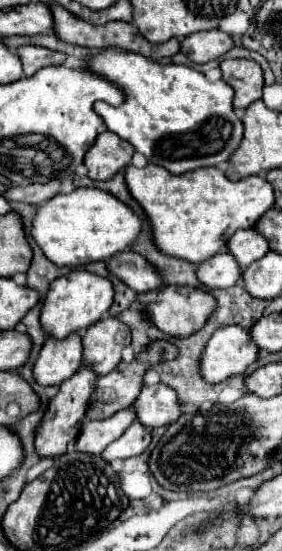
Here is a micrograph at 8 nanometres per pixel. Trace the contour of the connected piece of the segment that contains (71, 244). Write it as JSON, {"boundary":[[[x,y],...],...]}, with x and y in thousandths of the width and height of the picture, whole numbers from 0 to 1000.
{"boundary":[[[266,341],[245,352],[202,352],[131,377],[110,403],[110,428],[202,483],[301,483],[309,475],[379,472],[394,461],[450,454],[500,421],[500,399],[472,381],[387,348],[344,341]]]}

